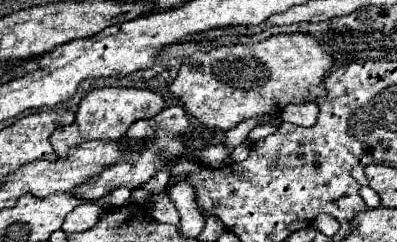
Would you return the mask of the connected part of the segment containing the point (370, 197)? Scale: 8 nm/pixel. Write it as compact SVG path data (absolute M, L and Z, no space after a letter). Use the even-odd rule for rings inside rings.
M362 186L362 188L360 188L360 196L362 196L364 202L368 204L368 208L378 208L378 206L380 206L380 198L378 198L378 194L376 194L370 186Z

